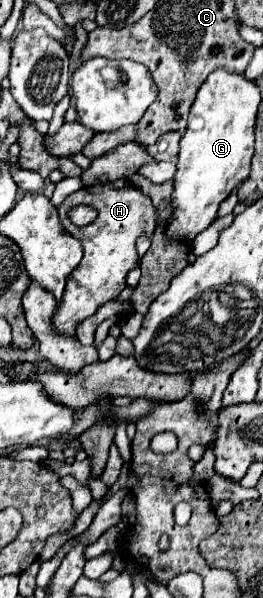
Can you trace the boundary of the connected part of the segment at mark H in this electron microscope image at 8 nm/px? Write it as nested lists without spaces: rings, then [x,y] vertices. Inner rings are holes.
[[[115,180],[115,182],[105,182],[89,188],[81,188],[73,194],[69,194],[61,204],[59,204],[59,218],[61,226],[75,238],[81,240],[85,256],[75,268],[69,278],[67,286],[63,292],[63,300],[59,302],[55,314],[53,314],[53,330],[55,334],[65,334],[65,336],[75,336],[75,328],[81,320],[93,316],[105,302],[115,300],[119,292],[125,288],[125,276],[129,270],[137,266],[137,250],[135,250],[135,240],[139,236],[153,236],[153,230],[157,226],[157,210],[151,204],[151,198],[139,192],[129,180]],[[79,204],[89,204],[93,206],[99,216],[93,224],[77,228],[71,224],[67,212],[73,206]]]

